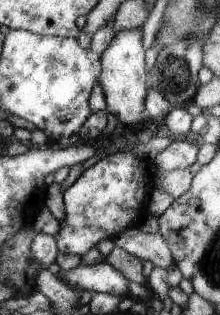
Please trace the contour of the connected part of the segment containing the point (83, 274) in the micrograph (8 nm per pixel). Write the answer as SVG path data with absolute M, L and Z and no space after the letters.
M106 261L95 264L80 263L71 270L60 269L58 277L74 288L92 290L97 295L102 292L124 298L129 293L130 281Z

